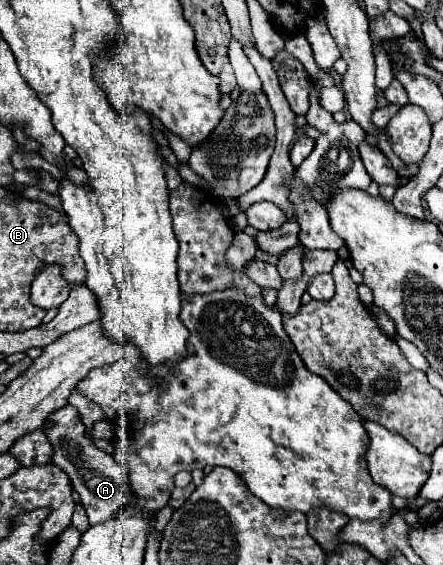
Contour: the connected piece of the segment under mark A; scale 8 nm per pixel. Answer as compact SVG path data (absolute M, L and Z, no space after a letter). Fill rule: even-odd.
M66 405L58 411L54 411L48 419L52 419L52 427L46 431L48 439L54 445L52 463L58 465L72 481L82 505L86 507L86 515L90 525L104 523L110 515L116 515L122 511L122 507L128 507L136 503L136 495L132 493L128 471L112 461L112 457L104 451L98 451L90 445L90 441L84 437L84 423L78 419L78 411L72 405Z

